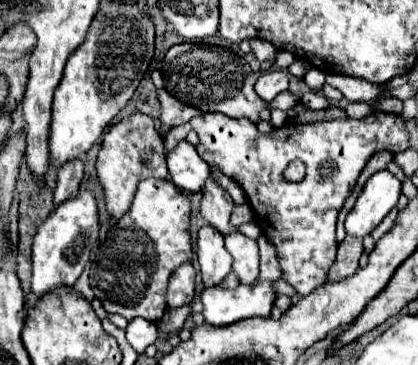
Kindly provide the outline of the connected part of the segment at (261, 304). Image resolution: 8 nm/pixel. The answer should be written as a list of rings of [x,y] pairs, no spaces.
[[[261,234],[257,242],[259,242],[259,248],[261,248],[261,272],[259,272],[257,282],[253,282],[251,286],[239,284],[233,290],[225,290],[221,286],[203,290],[201,300],[203,300],[203,306],[205,306],[203,316],[205,316],[205,322],[207,324],[211,324],[211,326],[227,326],[227,324],[233,324],[237,320],[253,318],[253,316],[269,318],[271,308],[273,308],[273,302],[277,298],[277,292],[273,288],[273,282],[279,280],[283,274],[279,270],[279,256],[275,256],[275,246],[271,246],[271,242],[267,242],[267,236]]]

